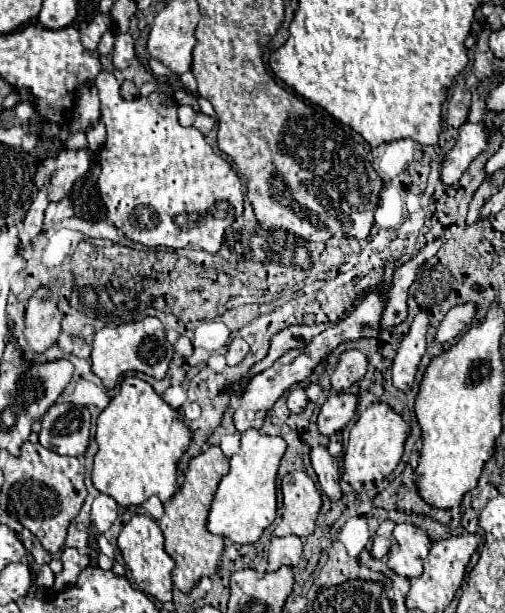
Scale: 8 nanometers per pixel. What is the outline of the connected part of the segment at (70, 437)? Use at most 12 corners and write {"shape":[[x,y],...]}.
{"shape":[[55,403],[41,419],[39,443],[81,457],[91,413]]}

